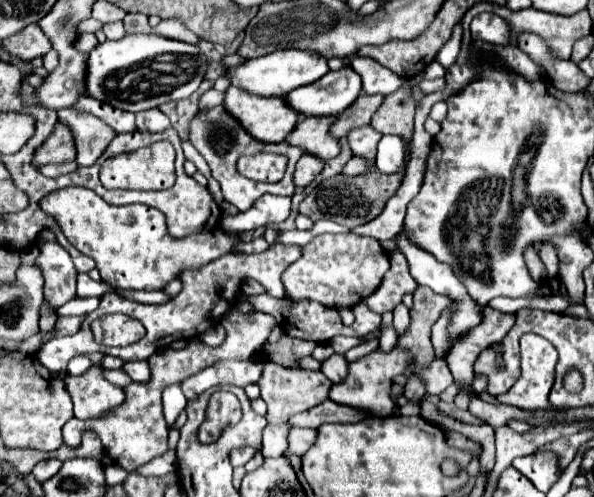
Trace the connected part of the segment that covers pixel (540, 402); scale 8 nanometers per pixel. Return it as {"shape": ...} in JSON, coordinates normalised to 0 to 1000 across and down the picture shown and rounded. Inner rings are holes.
{"shape":[[[884,672],[877,680],[877,761],[854,793],[843,793],[837,801],[847,813],[860,813],[880,825],[941,825],[924,813],[924,789],[934,769],[934,732],[938,732],[938,704],[933,696],[911,676]]]}

